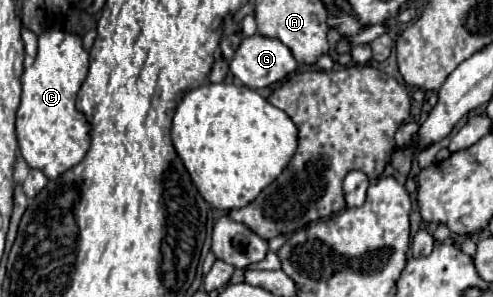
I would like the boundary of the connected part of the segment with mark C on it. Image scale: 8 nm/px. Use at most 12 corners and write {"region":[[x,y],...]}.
{"region":[[59,27],[23,71],[19,151],[59,177],[83,159],[89,53]]}

